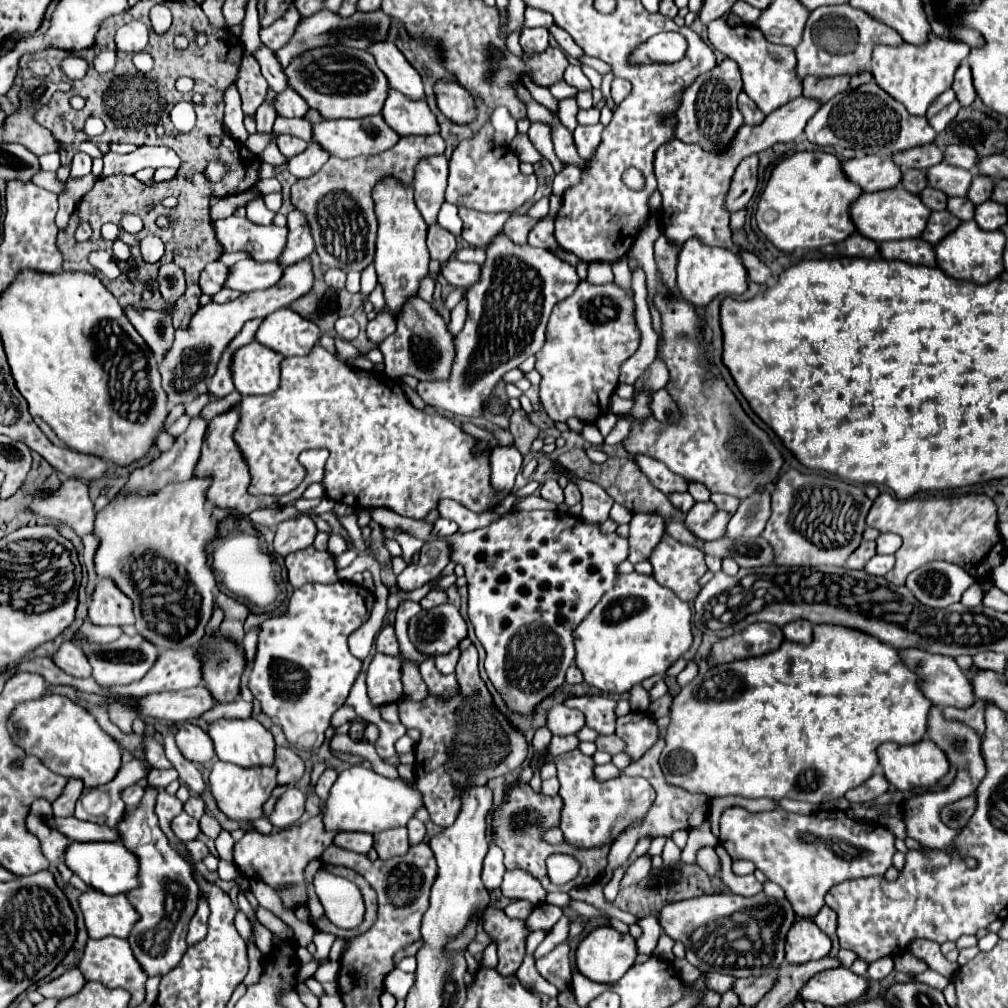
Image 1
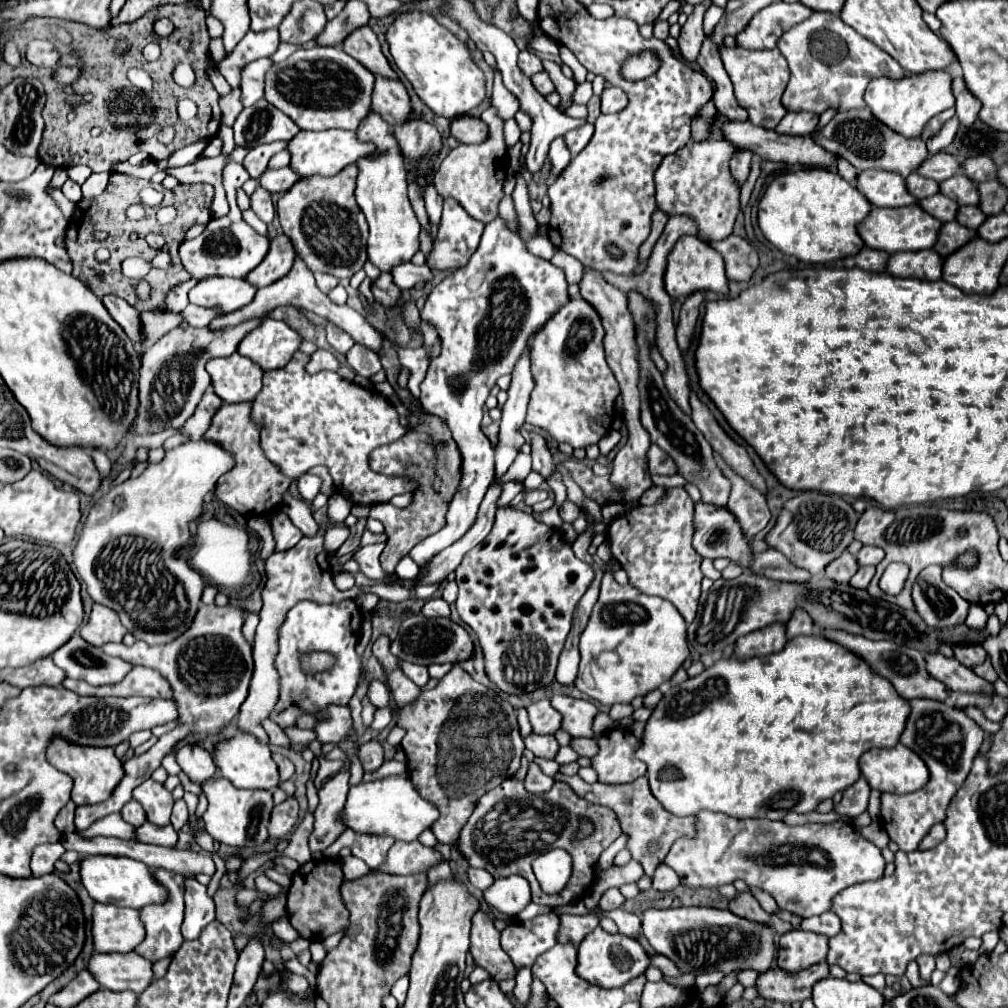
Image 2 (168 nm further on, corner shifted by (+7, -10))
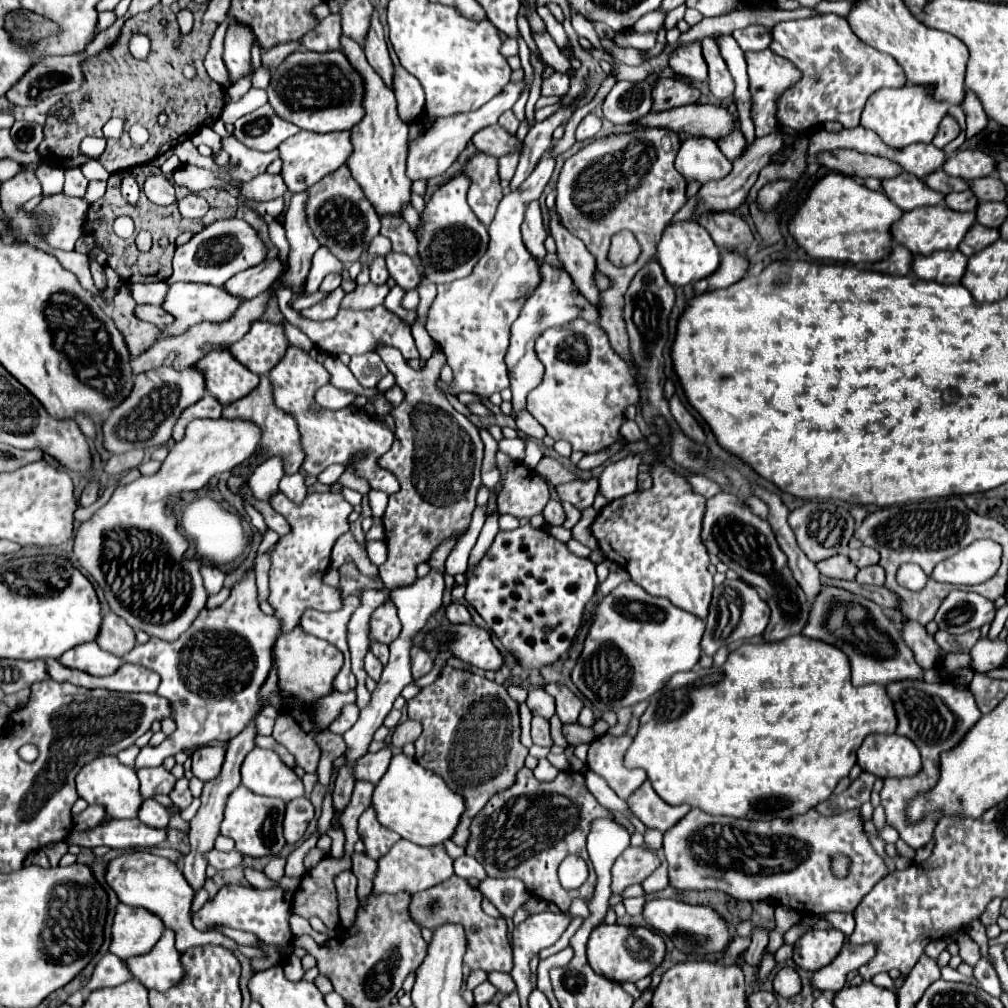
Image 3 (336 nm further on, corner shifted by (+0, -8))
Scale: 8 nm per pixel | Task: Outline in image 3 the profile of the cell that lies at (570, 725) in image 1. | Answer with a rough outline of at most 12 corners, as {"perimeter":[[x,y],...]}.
{"perimeter":[[531,689],[525,703],[533,715],[555,715],[553,697]]}

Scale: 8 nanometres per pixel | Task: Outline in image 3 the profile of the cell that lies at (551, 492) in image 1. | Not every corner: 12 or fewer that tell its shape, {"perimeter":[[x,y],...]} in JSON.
{"perimeter":[[501,451],[497,511],[531,519],[549,501],[545,479]]}

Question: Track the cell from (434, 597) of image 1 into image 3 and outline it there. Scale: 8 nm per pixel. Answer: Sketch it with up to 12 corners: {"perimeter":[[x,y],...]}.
{"perimeter":[[451,603],[445,613],[451,623],[471,623],[463,603]]}

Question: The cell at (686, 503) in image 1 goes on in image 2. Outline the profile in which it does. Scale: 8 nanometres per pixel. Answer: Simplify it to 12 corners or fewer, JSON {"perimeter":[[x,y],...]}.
{"perimeter":[[653,485],[640,497],[640,505],[658,503],[666,491]]}

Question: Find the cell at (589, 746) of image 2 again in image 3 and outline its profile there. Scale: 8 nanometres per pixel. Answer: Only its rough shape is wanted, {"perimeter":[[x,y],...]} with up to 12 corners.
{"perimeter":[[579,723],[563,725],[571,745],[591,743],[593,731]]}

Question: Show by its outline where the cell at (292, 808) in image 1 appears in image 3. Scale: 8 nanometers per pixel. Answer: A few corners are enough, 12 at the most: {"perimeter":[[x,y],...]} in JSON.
{"perimeter":[[307,797],[287,803],[283,833],[289,845],[303,837],[315,809]]}

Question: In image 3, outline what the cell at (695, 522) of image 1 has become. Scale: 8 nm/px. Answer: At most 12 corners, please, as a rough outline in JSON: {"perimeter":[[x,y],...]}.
{"perimeter":[[733,493],[707,501],[701,537],[769,597],[765,641],[803,631],[809,603],[765,519]]}

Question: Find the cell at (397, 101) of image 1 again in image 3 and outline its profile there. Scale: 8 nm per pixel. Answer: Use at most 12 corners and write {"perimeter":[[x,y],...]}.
{"perimeter":[[377,11],[363,49],[371,67],[391,85],[391,57]]}

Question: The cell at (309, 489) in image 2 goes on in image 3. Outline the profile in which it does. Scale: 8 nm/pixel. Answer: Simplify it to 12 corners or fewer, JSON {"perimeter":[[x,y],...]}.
{"perimeter":[[331,465],[317,479],[325,485],[333,481],[343,471],[341,465]]}

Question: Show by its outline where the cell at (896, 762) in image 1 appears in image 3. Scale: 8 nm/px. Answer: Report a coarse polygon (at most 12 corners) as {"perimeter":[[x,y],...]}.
{"perimeter":[[867,735],[857,765],[881,779],[921,771],[911,739]]}

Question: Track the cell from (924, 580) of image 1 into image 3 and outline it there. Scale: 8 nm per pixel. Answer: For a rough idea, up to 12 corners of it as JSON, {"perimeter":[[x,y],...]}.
{"perimeter":[[951,591],[935,623],[963,635],[991,625],[995,607],[971,591]]}

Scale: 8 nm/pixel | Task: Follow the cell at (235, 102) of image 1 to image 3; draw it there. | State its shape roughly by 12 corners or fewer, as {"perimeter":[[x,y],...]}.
{"perimeter":[[227,23],[211,39],[205,69],[211,79],[227,85],[227,67],[221,59]]}

